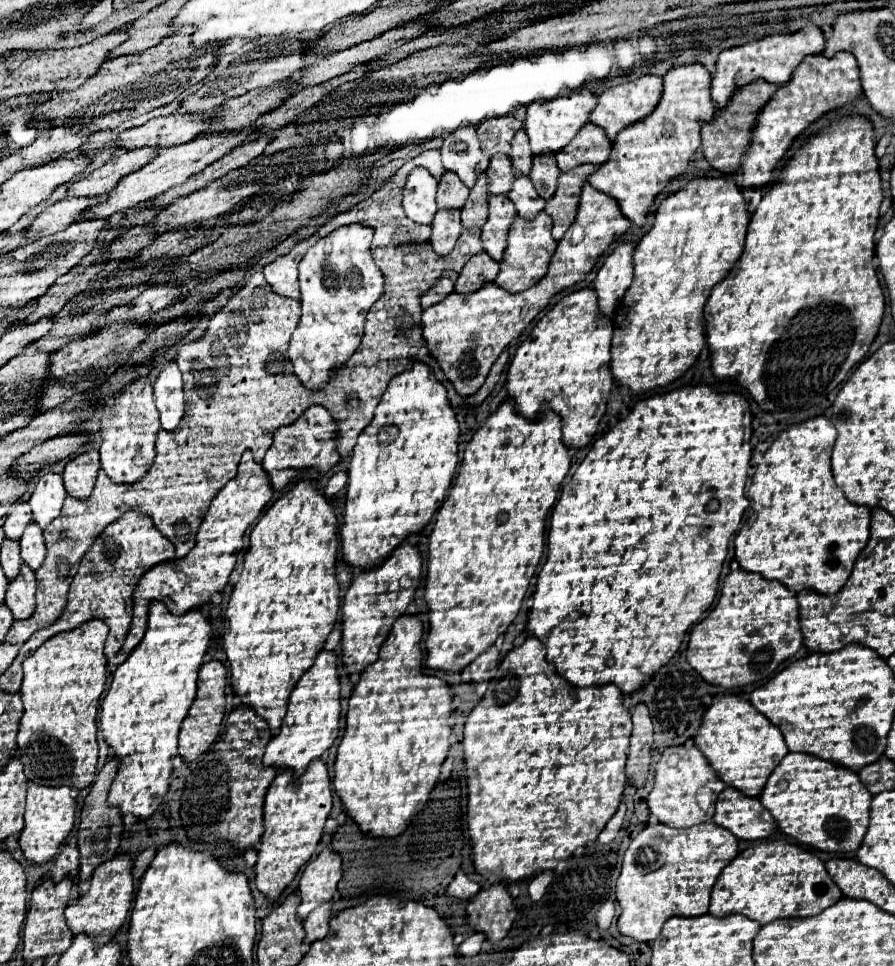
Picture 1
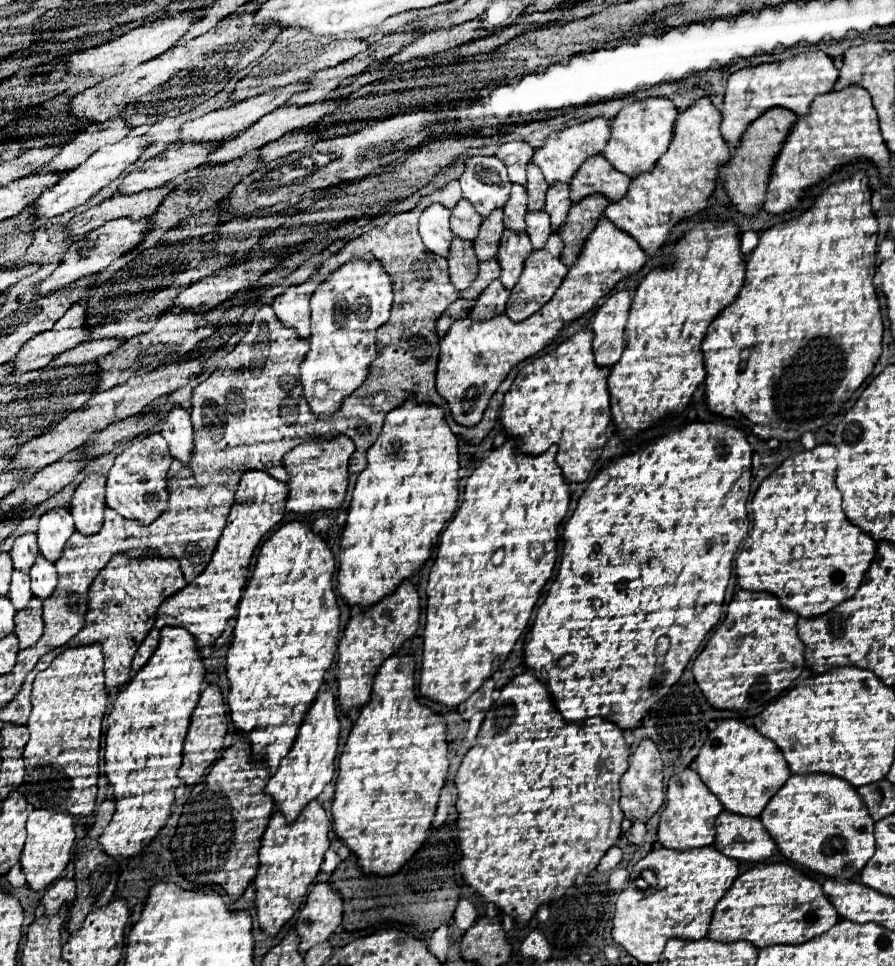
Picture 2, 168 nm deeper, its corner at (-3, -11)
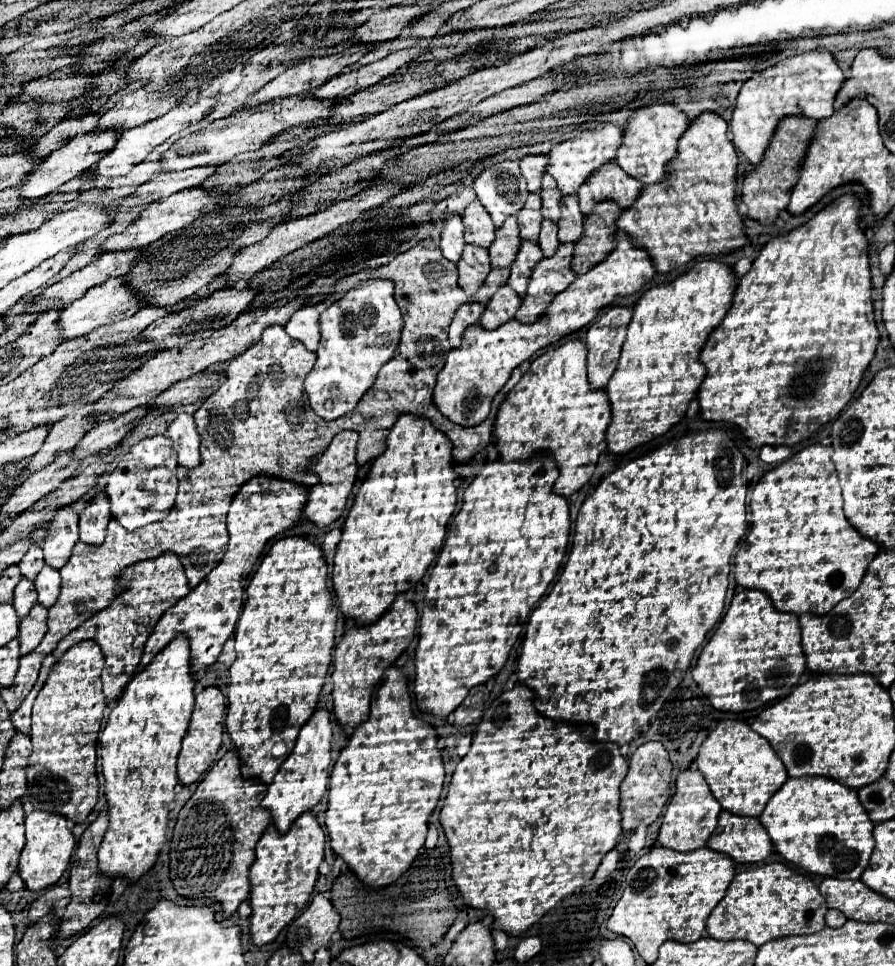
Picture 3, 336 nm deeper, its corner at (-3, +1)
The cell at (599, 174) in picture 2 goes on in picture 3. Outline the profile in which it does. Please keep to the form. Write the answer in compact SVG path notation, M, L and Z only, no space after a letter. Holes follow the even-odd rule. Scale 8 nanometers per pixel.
M607 163L603 171L591 175L591 181L579 189L579 207L583 215L591 215L601 201L615 201L621 209L629 209L639 197L643 185L631 179L617 163Z

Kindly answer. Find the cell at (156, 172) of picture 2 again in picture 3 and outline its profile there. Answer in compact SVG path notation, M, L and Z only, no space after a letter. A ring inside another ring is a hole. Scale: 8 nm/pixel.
M307 91L301 95L289 95L283 99L271 99L267 103L247 105L245 109L241 109L225 119L213 121L205 129L179 139L171 147L167 157L161 161L161 167L165 171L179 171L179 169L195 167L195 165L199 165L199 153L205 153L205 151L217 151L217 155L221 155L221 157L233 157L233 155L239 155L245 151L257 151L259 147L269 143L273 137L277 137L279 133L287 131L295 125L331 117L335 105L337 105L335 99L317 99L313 95L313 91Z

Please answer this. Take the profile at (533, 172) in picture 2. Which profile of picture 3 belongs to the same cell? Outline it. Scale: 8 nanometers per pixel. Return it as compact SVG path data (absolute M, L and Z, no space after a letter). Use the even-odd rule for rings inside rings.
M545 173L543 175L543 189L541 189L541 203L543 203L543 217L553 221L553 223L559 223L561 219L561 211L559 211L559 201L561 201L561 191L555 183L555 179Z

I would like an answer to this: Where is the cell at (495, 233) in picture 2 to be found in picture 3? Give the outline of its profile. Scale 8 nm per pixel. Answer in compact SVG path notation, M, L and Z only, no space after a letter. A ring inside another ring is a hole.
M511 217L501 229L497 229L495 243L489 247L491 267L511 267L519 253L519 247L521 247L521 237L519 237L517 217Z

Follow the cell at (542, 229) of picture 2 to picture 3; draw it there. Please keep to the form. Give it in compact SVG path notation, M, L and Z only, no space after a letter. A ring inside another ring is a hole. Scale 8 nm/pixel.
M543 221L541 235L539 235L539 247L543 249L545 257L555 255L557 247L559 247L559 239L557 239L557 225L555 225L555 223L547 223L547 221Z

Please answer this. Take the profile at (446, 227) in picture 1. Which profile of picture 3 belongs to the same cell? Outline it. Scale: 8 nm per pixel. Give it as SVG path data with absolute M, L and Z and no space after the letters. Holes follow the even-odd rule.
M465 245L465 253L463 259L457 263L457 269L459 269L459 287L467 295L473 295L483 285L485 277L491 273L489 253L483 251L481 247Z

